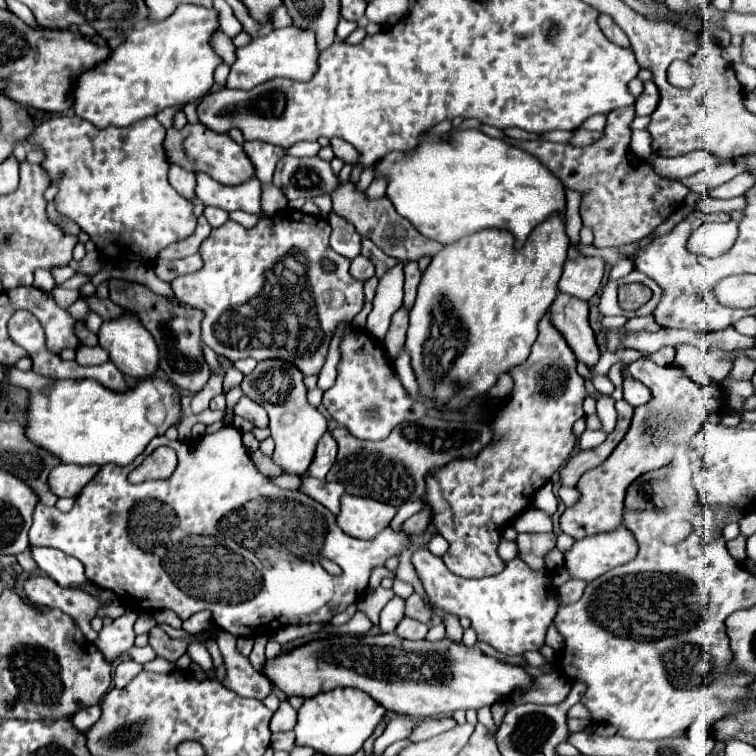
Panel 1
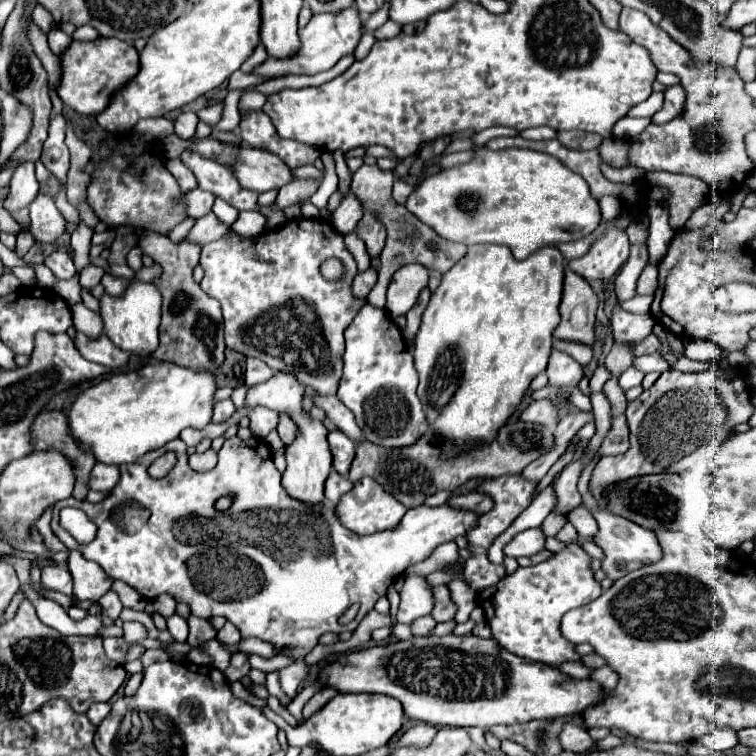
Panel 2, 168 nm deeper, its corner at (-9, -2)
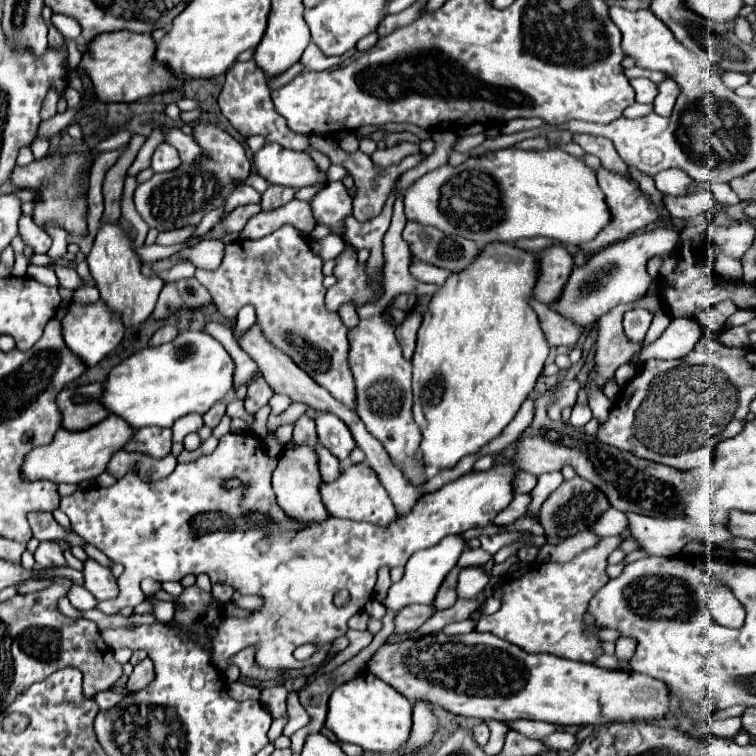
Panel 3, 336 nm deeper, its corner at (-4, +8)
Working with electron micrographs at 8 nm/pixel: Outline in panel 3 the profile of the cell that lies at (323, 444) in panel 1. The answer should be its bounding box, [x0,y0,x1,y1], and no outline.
[316,412,356,462]

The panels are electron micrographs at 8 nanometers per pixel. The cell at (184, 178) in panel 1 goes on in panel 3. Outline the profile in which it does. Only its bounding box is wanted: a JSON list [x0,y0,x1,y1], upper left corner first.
[152,142,182,172]

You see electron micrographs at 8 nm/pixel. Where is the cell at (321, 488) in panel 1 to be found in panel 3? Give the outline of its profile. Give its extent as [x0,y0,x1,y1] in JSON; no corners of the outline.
[316,444,340,482]

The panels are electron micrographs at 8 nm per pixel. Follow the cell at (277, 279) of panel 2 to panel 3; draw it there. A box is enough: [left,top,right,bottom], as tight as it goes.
[196,226,356,410]

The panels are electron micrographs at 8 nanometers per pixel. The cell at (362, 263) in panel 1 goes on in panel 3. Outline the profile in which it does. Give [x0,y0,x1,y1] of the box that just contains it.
[338,304,358,330]

